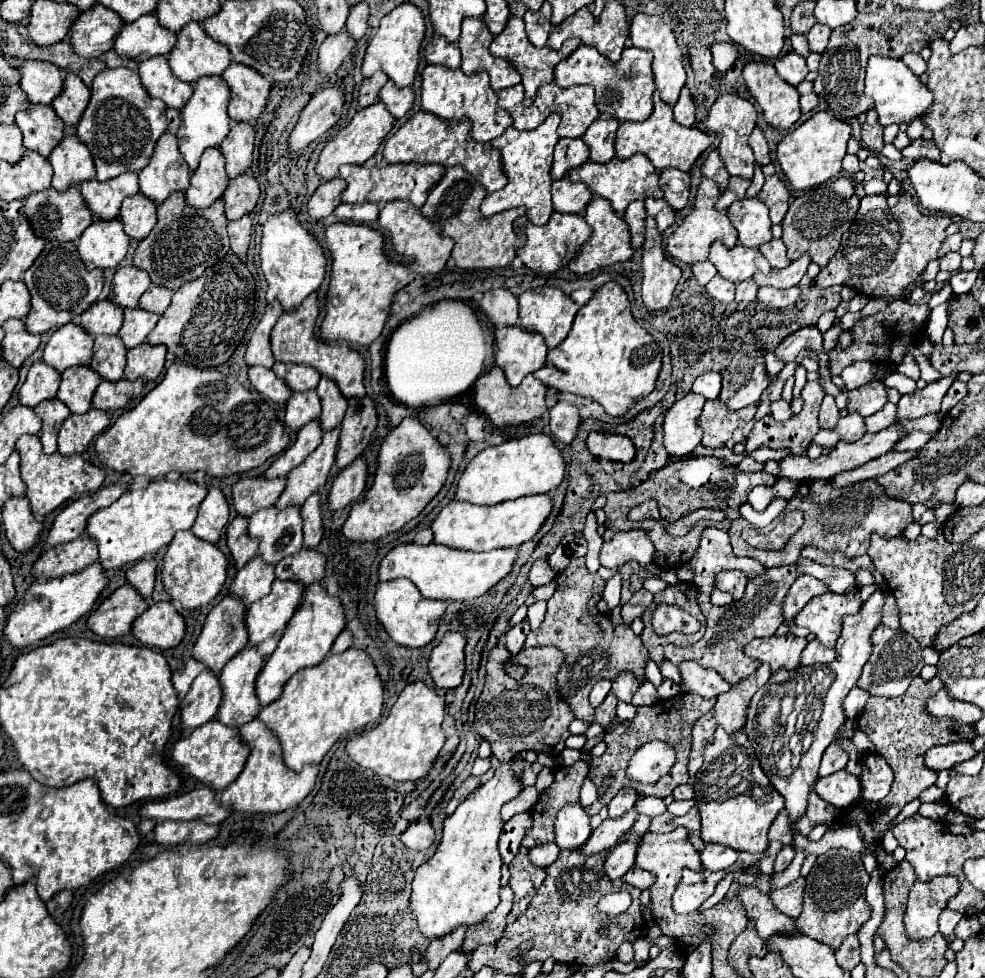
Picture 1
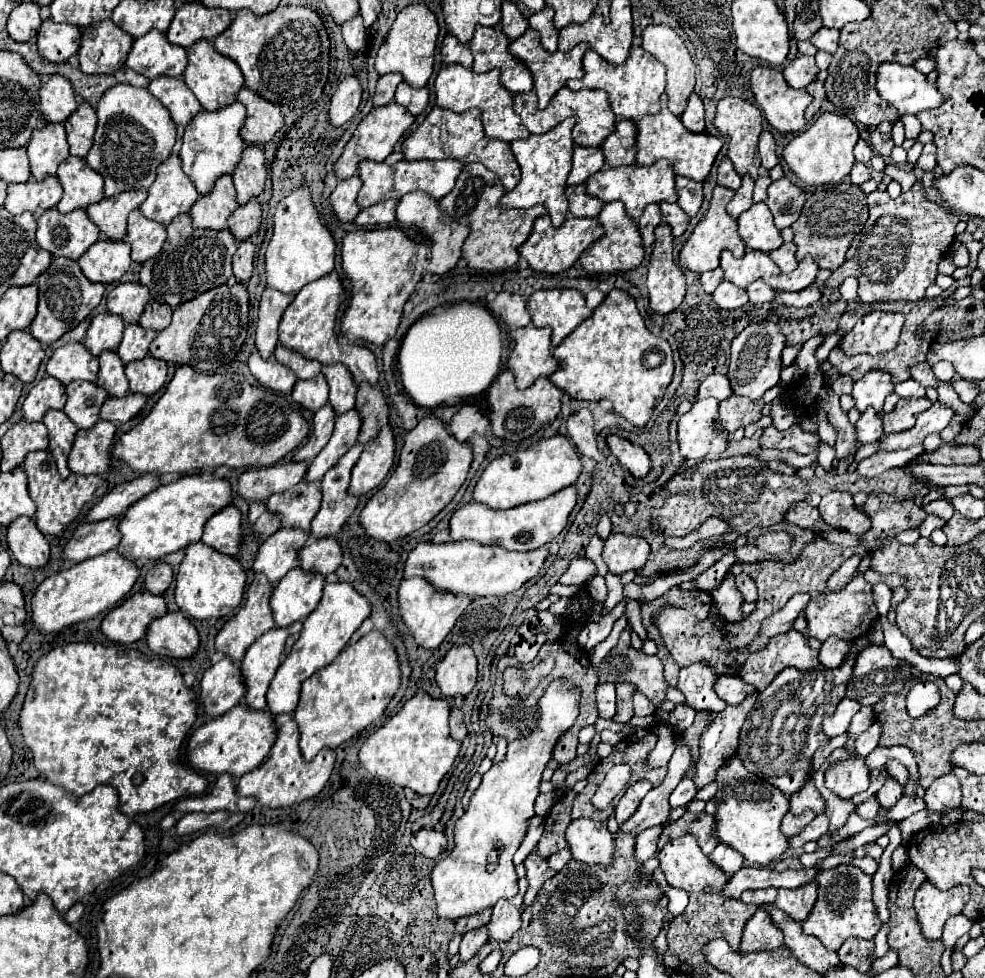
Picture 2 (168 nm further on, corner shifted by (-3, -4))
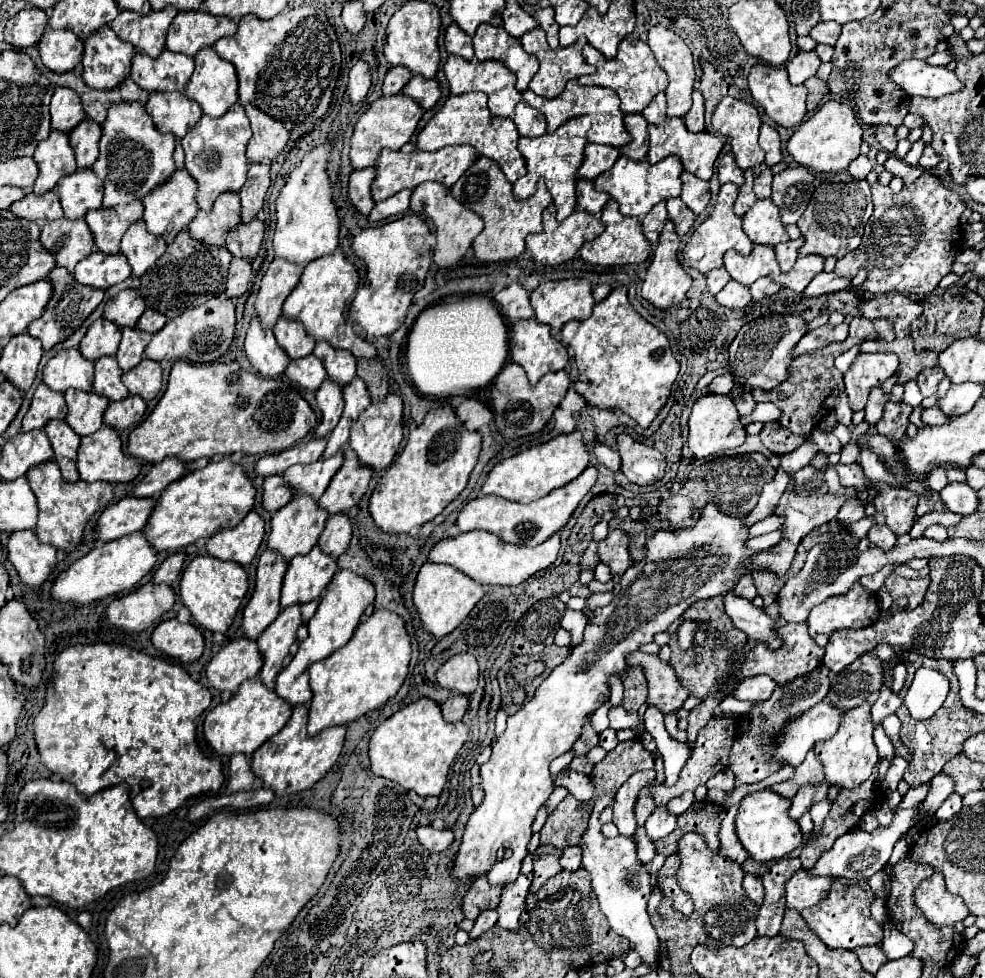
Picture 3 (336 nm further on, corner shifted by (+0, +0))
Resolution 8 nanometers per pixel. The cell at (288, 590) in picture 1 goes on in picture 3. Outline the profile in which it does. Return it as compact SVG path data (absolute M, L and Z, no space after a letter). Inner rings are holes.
M313 547L307 555L295 555L289 561L283 579L281 609L287 609L291 605L303 605L315 597L321 597L335 571L335 559L325 555L317 547Z

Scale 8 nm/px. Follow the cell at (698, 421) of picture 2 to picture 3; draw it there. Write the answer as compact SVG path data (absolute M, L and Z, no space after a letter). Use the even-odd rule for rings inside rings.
M701 395L695 399L689 415L687 445L697 459L705 459L719 451L735 449L745 441L745 427L739 423L739 413L729 395Z

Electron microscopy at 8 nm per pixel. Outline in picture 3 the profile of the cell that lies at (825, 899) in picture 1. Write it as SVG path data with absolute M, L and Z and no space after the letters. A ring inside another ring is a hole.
M835 877L827 897L815 907L801 911L801 917L829 949L855 949L863 945L879 945L883 941L883 929L875 923L869 913L873 901L875 893L871 891L867 881L843 881L843 877Z

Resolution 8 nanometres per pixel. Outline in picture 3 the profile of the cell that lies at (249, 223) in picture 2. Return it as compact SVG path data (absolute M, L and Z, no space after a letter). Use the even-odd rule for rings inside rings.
M253 219L249 223L237 223L229 233L227 233L227 249L231 251L233 257L247 257L255 259L259 249L261 249L261 239L263 239L265 225L261 219Z

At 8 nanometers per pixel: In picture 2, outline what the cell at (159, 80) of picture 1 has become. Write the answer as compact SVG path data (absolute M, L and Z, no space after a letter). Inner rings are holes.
M158 77L150 81L148 91L168 109L176 125L188 125L192 117L202 109L202 105L198 105L198 99L182 79Z

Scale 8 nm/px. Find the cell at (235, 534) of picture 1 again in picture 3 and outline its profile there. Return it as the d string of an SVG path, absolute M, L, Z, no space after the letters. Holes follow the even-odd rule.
M281 475L265 479L261 499L263 499L263 509L269 513L279 511L281 507L285 507L291 501L291 491L287 489L287 485L283 485Z

